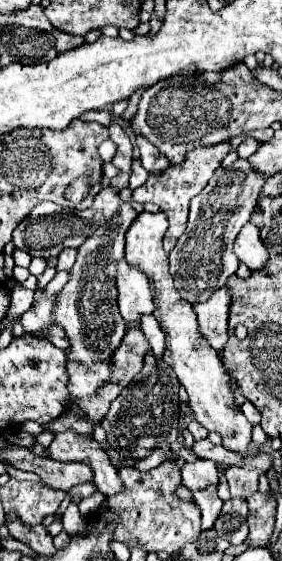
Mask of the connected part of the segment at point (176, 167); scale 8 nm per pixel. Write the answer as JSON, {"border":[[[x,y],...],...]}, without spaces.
{"border":[[[224,140],[224,142],[214,144],[214,146],[208,146],[208,148],[194,148],[184,158],[184,164],[170,164],[162,174],[150,174],[148,180],[140,188],[134,190],[132,198],[136,202],[142,202],[142,204],[144,202],[154,202],[168,216],[170,228],[166,230],[166,236],[164,236],[164,250],[166,252],[170,252],[176,246],[178,238],[184,234],[186,220],[188,220],[188,210],[190,210],[190,200],[204,190],[204,186],[212,178],[214,170],[220,166],[222,158],[228,152],[230,152],[230,140]]]}

